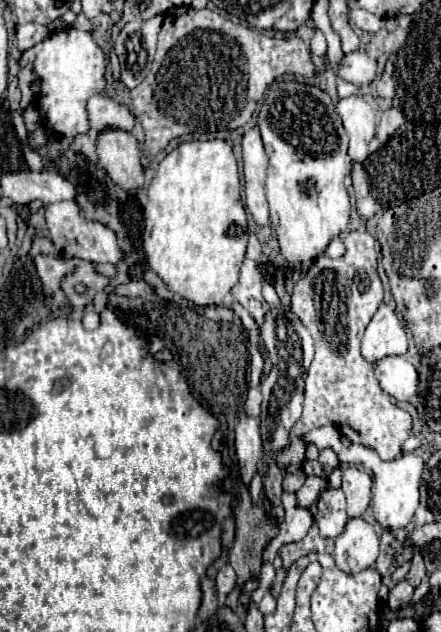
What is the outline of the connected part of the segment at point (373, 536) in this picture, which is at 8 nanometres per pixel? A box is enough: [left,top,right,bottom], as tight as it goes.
[335,519,379,575]

